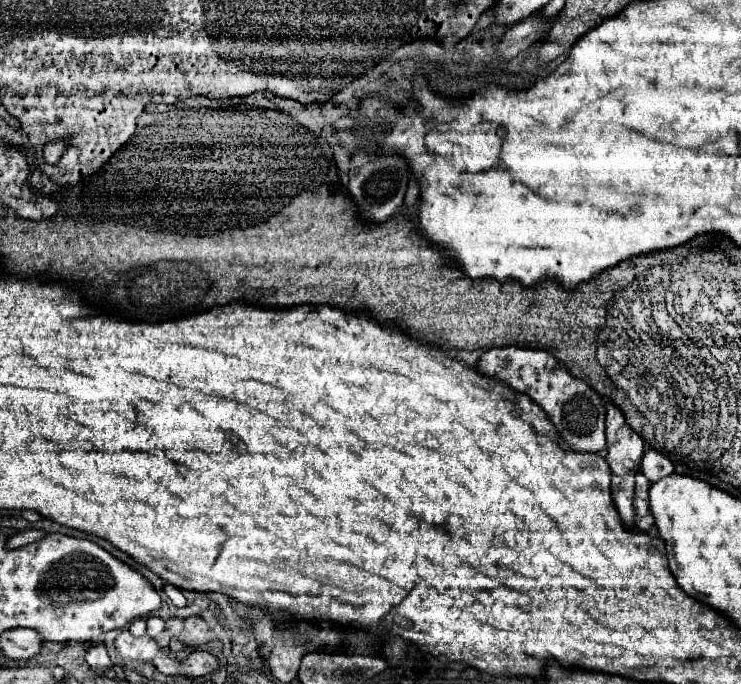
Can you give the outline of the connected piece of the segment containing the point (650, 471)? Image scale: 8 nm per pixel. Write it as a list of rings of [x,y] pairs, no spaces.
[[[650,449],[650,451],[642,457],[642,473],[644,473],[652,483],[656,483],[656,481],[660,481],[662,477],[672,475],[672,473],[674,473],[674,465],[672,465],[672,461],[670,461],[664,453]]]

